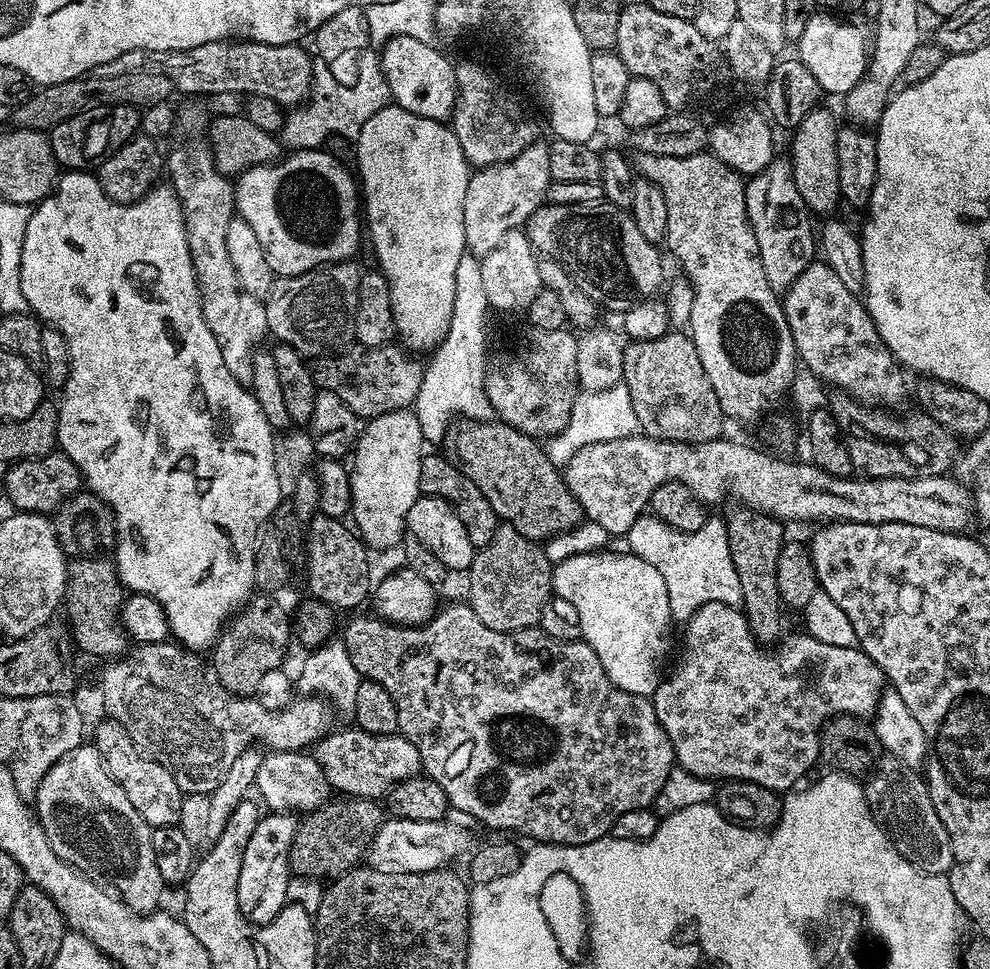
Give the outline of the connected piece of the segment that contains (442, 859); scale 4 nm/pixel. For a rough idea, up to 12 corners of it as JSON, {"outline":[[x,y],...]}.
{"outline":[[385,819],[370,864],[429,872],[468,848],[447,819]]}

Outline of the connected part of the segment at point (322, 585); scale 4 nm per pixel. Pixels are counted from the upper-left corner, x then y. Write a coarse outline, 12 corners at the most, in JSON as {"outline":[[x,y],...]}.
{"outline":[[344,520],[307,521],[308,588],[333,610],[369,599],[369,549]]}

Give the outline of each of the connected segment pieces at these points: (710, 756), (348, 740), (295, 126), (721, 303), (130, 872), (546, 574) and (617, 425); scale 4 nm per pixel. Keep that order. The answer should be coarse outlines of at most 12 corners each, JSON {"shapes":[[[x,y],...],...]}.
{"shapes":[[[703,604],[651,701],[679,767],[787,793],[884,672]],[[333,730],[314,755],[345,797],[376,800],[422,772],[403,734]],[[379,55],[359,58],[357,81],[287,113],[287,151],[354,138],[391,101]],[[711,154],[637,155],[693,283],[688,328],[724,404],[761,415],[720,316],[752,300],[787,329],[740,173]],[[85,742],[36,800],[61,800],[80,852],[132,912],[166,887],[152,828]],[[506,522],[474,555],[487,629],[534,628],[551,599],[543,547]],[[630,390],[579,393],[545,443],[565,466],[580,449],[639,433]]]}

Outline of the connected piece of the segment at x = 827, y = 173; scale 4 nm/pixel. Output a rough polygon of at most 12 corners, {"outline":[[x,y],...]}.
{"outline":[[817,106],[791,133],[792,177],[809,213],[842,204],[838,122]]}

